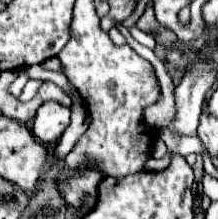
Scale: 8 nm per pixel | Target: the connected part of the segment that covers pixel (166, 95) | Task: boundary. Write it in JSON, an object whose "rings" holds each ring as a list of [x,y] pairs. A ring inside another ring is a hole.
{"rings":[[[121,22],[115,24],[127,40],[127,44],[140,56],[149,60],[155,69],[157,79],[161,87],[161,97],[144,111],[144,121],[155,129],[173,127],[175,117],[175,85],[168,74],[162,61],[155,55],[154,51],[140,45],[132,38],[129,30]]]}

